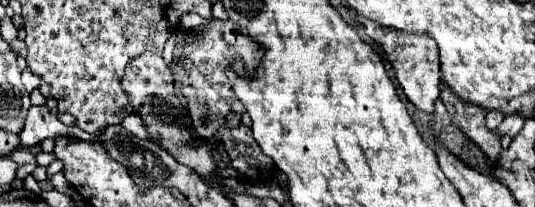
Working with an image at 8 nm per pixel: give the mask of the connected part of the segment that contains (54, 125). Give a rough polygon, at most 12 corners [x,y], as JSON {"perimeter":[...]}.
{"perimeter":[[47,105],[31,107],[19,133],[23,147],[47,137],[73,135],[97,143],[99,136],[65,127]]}

